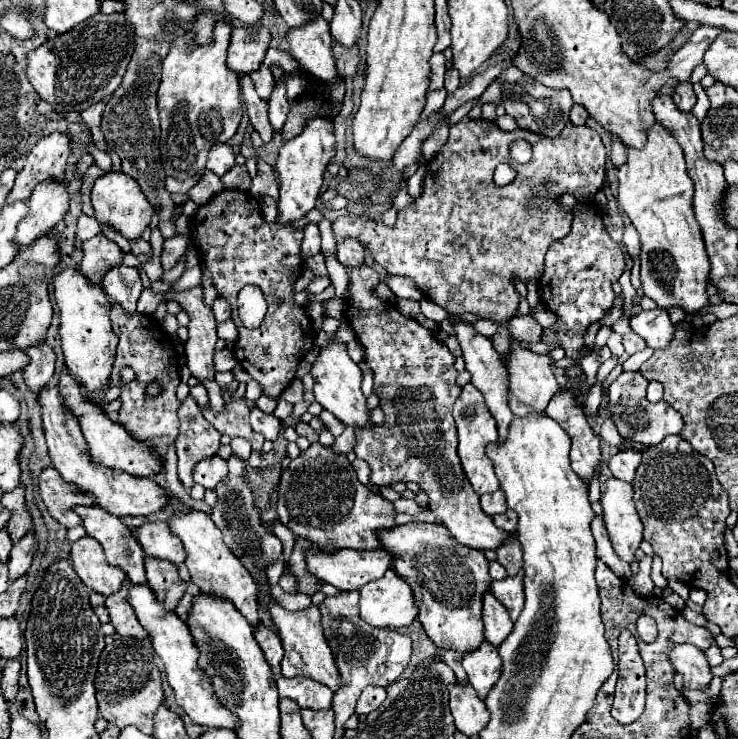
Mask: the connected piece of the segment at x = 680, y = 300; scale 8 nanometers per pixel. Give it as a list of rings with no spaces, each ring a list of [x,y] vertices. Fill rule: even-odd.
[[[655,122],[647,128],[647,142],[641,150],[625,146],[627,162],[617,170],[619,192],[617,202],[631,218],[641,238],[641,282],[643,292],[659,304],[659,308],[683,306],[687,312],[697,312],[707,306],[707,274],[709,258],[703,246],[703,236],[693,212],[693,180],[687,176],[683,150],[673,134]]]

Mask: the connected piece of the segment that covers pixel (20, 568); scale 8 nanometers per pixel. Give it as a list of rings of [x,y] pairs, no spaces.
[[[27,532],[19,542],[13,544],[13,550],[11,550],[11,556],[7,562],[9,580],[17,580],[27,572],[27,568],[31,566],[33,554],[35,554],[35,534]]]

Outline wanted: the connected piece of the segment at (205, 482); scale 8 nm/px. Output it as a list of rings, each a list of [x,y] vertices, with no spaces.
[[[217,454],[211,458],[203,458],[193,468],[195,484],[201,484],[205,488],[215,488],[217,482],[221,482],[225,476],[227,476],[227,462]]]

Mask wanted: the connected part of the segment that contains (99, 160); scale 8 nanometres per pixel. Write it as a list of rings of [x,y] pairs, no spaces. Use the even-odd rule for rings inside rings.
[[[89,144],[89,146],[87,146],[87,152],[95,158],[95,164],[99,164],[101,170],[105,170],[105,172],[110,172],[112,170],[111,158],[109,158],[103,150],[99,150],[97,146],[91,146],[91,144]]]

